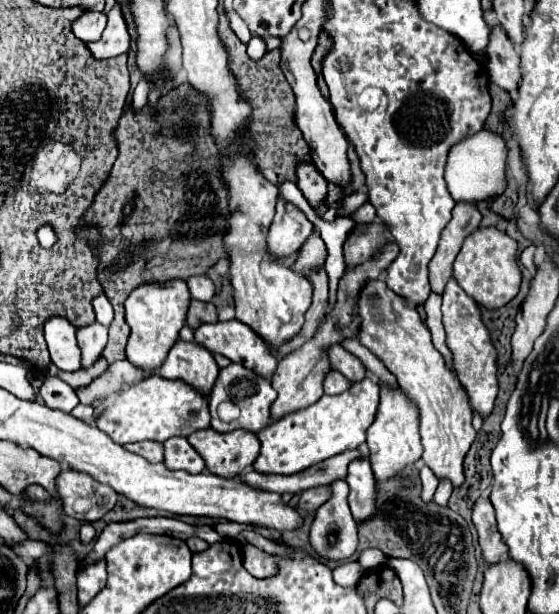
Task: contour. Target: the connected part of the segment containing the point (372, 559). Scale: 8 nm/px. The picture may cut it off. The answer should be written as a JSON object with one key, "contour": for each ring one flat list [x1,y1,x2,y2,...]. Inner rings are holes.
{"contour":[[368,547,368,549,362,549,360,553,358,553,358,563,362,565,362,569,374,569,374,567,378,567,378,565,382,565,386,561,386,555,380,551,380,549,376,549,376,547]]}

